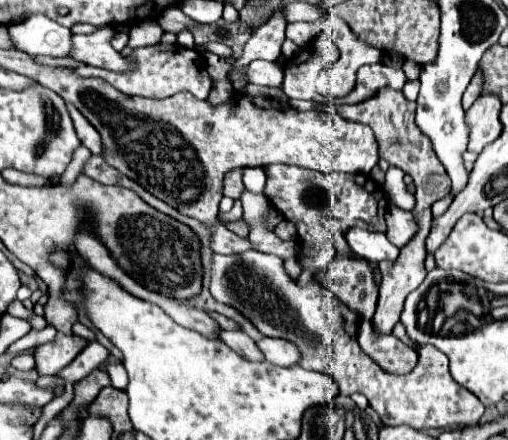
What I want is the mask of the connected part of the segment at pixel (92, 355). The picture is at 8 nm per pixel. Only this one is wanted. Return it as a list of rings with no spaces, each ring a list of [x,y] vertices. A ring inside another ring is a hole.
[[[91,341],[91,343],[87,343],[87,347],[71,361],[71,365],[65,367],[65,369],[59,373],[59,377],[63,377],[65,381],[71,381],[71,383],[77,383],[77,381],[85,379],[93,369],[99,369],[101,365],[105,365],[107,359],[109,359],[109,355],[111,355],[111,353],[109,353],[101,343]]]

